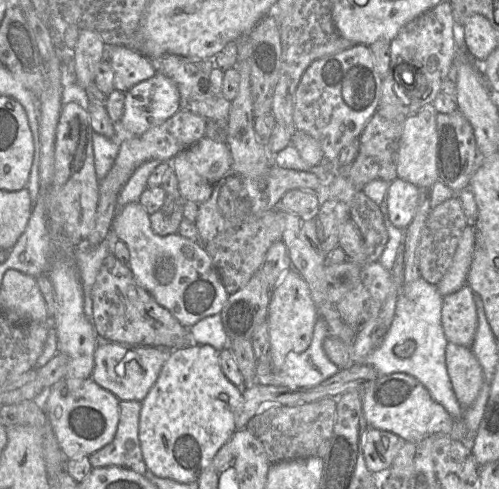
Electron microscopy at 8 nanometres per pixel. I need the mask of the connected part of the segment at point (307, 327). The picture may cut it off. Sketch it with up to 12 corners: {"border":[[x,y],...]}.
{"border":[[288,269],[271,291],[270,354],[281,370],[309,347],[318,316],[307,283]]}

